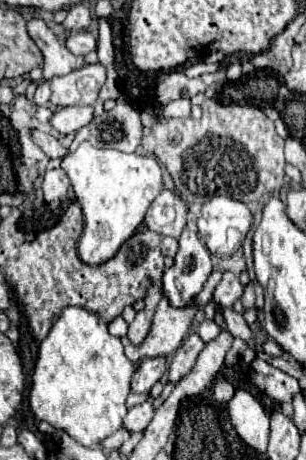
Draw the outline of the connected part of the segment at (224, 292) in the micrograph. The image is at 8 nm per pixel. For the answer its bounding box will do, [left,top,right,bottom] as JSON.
[213,271,243,307]

